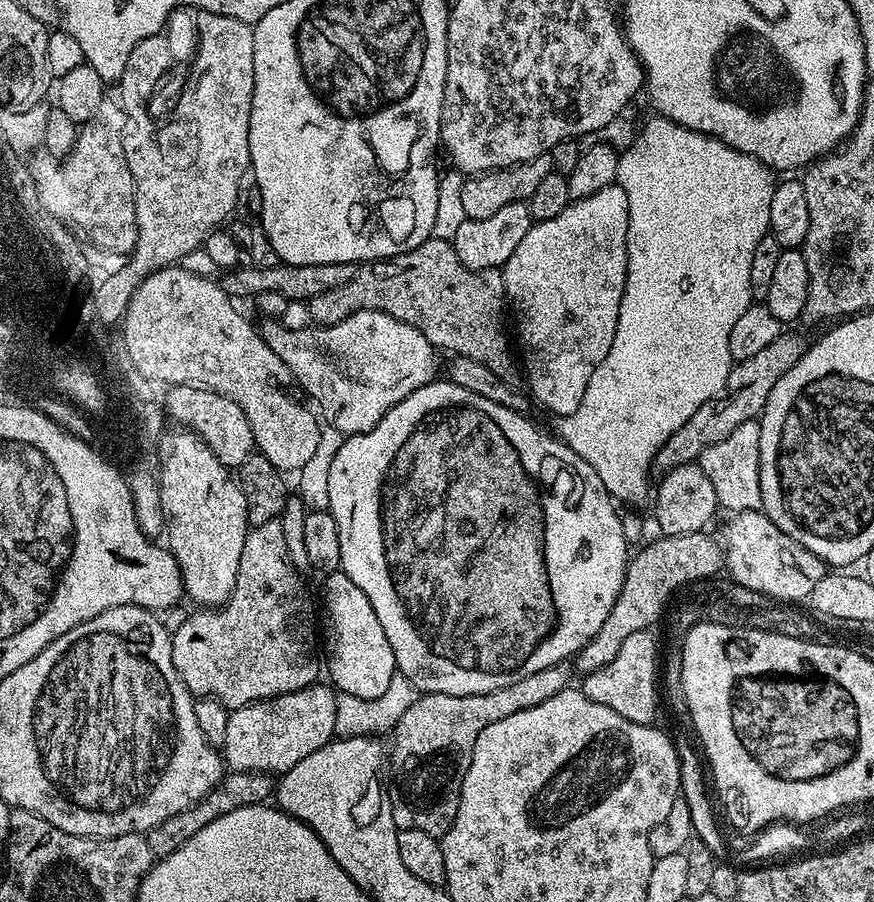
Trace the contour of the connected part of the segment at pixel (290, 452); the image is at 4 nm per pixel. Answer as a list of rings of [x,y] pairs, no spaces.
[[[278,382],[260,384],[256,392],[248,392],[248,408],[244,408],[244,404],[238,406],[246,414],[257,451],[281,472],[296,472],[312,458],[318,447],[322,426],[314,412],[312,414],[306,407],[292,400],[281,388]]]

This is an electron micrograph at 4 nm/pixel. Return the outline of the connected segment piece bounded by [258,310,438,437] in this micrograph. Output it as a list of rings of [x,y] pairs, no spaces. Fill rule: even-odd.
[[[362,310],[350,314],[337,324],[309,326],[302,330],[286,330],[279,319],[268,318],[259,325],[260,337],[274,350],[274,354],[285,363],[293,381],[300,383],[300,388],[320,407],[319,415],[323,423],[336,427],[345,437],[358,432],[368,432],[398,402],[402,402],[414,390],[433,383],[437,379],[436,355],[438,349],[431,344],[419,328],[402,322],[390,314],[374,310]]]

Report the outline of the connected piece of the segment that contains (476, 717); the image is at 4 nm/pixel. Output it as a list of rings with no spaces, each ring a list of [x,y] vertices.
[[[567,663],[555,664],[546,670],[538,670],[538,674],[530,674],[530,678],[510,682],[510,686],[502,686],[486,694],[451,696],[430,692],[417,695],[414,706],[410,706],[410,710],[406,710],[400,721],[394,725],[396,741],[390,744],[390,768],[392,764],[390,803],[397,829],[426,830],[426,834],[443,838],[452,828],[454,818],[458,814],[462,782],[466,778],[466,770],[470,770],[474,742],[478,734],[482,734],[482,730],[486,730],[490,722],[498,722],[518,710],[530,710],[530,706],[538,706],[541,702],[546,702],[546,698],[554,698],[554,694],[565,691],[569,687],[568,672],[570,674]]]

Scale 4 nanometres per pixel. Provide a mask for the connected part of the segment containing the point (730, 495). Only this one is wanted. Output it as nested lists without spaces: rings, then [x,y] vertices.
[[[756,420],[742,422],[730,438],[722,438],[714,446],[700,453],[698,463],[700,468],[710,478],[714,486],[717,505],[721,509],[729,508],[729,513],[751,512],[760,508],[762,490],[760,489],[760,451],[758,450],[758,438],[760,426]]]

